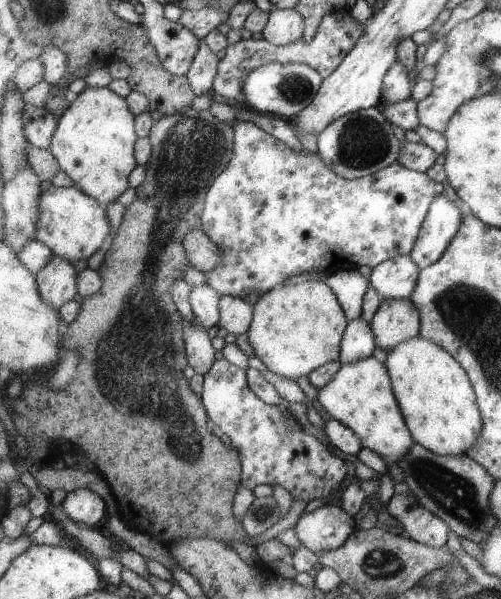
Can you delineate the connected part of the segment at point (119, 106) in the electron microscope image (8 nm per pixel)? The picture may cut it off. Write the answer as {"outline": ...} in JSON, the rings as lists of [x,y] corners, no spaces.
{"outline":[[[109,87],[87,88],[72,99],[72,106],[62,116],[48,150],[58,160],[61,170],[74,182],[74,186],[92,198],[96,198],[100,205],[106,207],[128,190],[129,178],[136,166],[139,166],[135,156],[135,145],[139,138],[136,132],[135,115],[128,106],[127,98],[122,98]]]}

